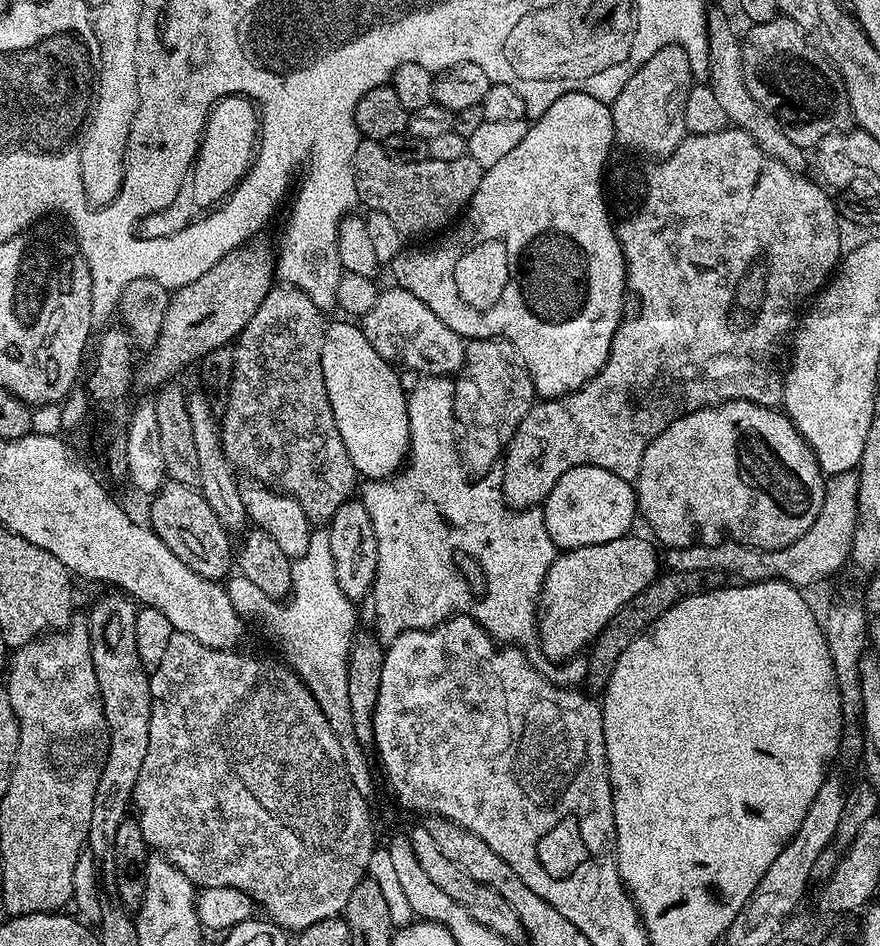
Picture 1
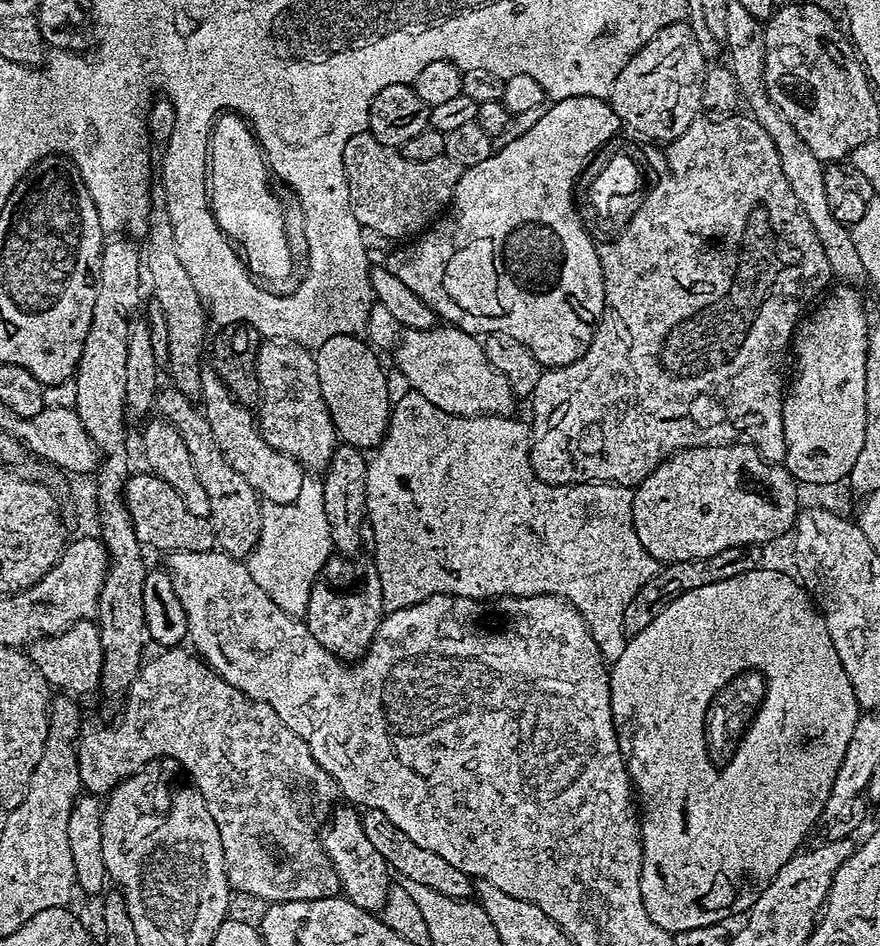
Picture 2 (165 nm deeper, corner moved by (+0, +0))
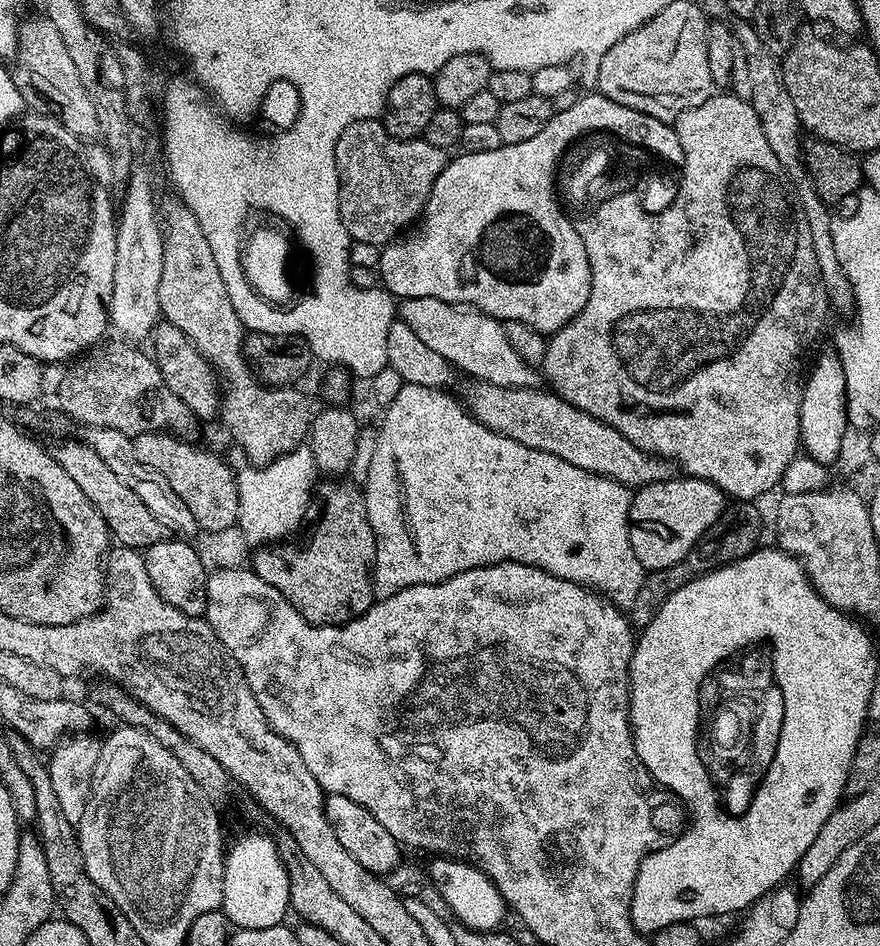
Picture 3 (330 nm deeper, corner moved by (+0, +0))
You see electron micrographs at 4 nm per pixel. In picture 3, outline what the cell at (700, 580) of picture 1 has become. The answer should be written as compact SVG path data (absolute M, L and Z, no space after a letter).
M732 502L724 509L724 515L694 547L688 551L688 556L682 558L674 566L669 568L657 568L649 571L644 577L642 586L638 590L638 598L634 598L634 606L630 609L630 619L632 627L636 630L643 630L650 626L654 614L662 610L666 598L682 586L686 586L698 576L705 576L707 572L713 572L723 564L732 564L736 560L746 558L751 552L757 551L761 547L760 535L764 532L764 520L760 517L760 512L756 509L757 505L752 502Z

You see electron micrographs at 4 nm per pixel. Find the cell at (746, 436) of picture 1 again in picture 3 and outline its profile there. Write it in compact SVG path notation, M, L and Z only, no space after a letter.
M696 476L659 480L645 484L632 492L632 505L628 515L630 546L645 570L669 568L688 556L702 534L710 530L724 515L726 497L717 484L699 480Z

